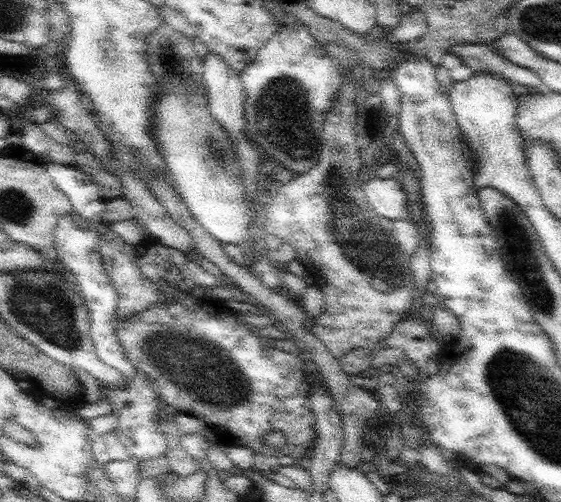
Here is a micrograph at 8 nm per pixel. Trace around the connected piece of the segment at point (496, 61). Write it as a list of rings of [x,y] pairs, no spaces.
[[[474,42],[454,44],[448,52],[461,57],[474,73],[490,72],[502,76],[510,83],[518,83],[526,87],[536,88],[538,85],[543,85],[541,75],[538,75],[537,71],[512,63],[505,56],[497,53],[491,44]]]

